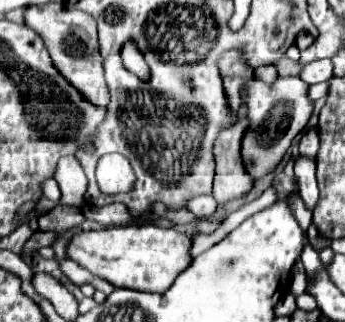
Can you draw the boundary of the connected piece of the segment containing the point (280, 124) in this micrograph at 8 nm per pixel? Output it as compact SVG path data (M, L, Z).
M277 77L275 83L265 83L259 79L251 79L245 83L245 99L249 131L245 139L241 139L241 159L245 163L245 171L259 179L271 173L291 147L295 135L305 129L311 113L313 101L309 99L309 85L299 77Z

